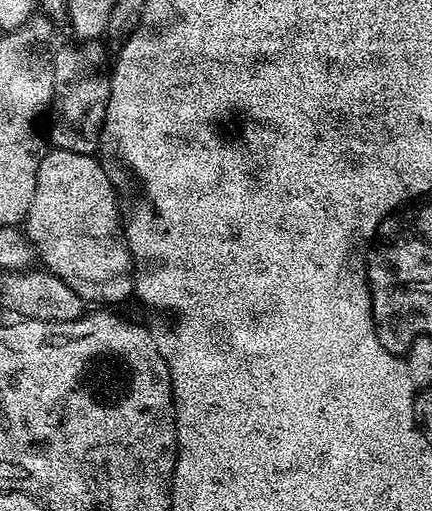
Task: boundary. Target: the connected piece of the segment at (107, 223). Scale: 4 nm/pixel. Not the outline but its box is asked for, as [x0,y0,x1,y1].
[23,148,134,308]

